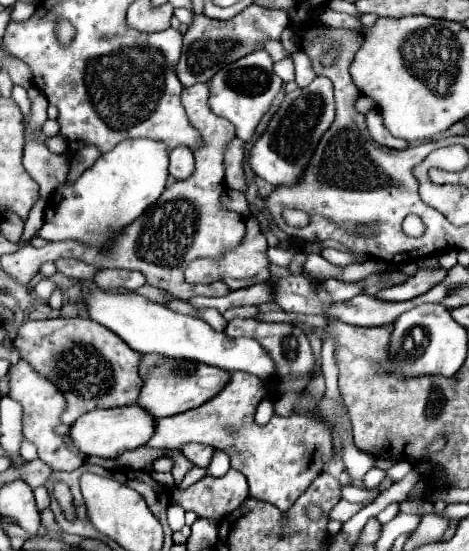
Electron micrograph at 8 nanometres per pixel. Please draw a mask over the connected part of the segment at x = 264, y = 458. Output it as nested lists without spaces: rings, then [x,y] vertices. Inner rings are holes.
[[[230,371],[230,381],[224,385],[224,389],[218,391],[204,405],[172,415],[172,417],[156,419],[154,435],[150,437],[146,447],[150,449],[174,449],[176,447],[178,449],[184,443],[204,443],[214,449],[224,449],[230,455],[232,467],[246,475],[248,485],[250,485],[250,497],[268,501],[276,505],[278,509],[288,511],[294,505],[294,501],[304,493],[304,489],[308,489],[308,485],[316,479],[316,475],[323,471],[325,462],[332,459],[332,437],[330,437],[330,429],[326,427],[326,423],[310,415],[292,415],[292,417],[274,415],[268,425],[258,427],[254,423],[254,411],[256,411],[256,405],[262,401],[262,395],[266,395],[264,381],[244,371]]]

